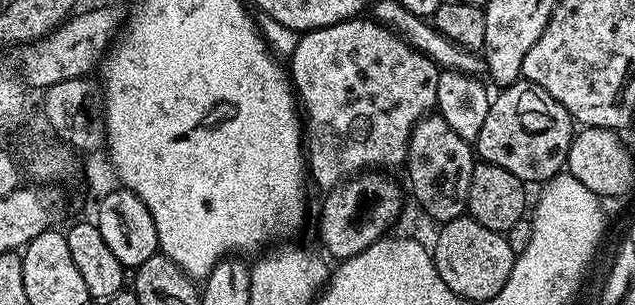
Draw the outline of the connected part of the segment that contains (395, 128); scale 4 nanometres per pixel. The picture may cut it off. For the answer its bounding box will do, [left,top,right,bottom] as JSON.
[289,18,441,190]

